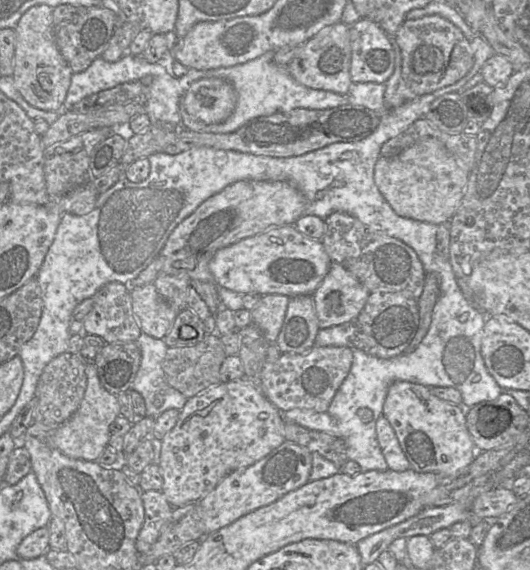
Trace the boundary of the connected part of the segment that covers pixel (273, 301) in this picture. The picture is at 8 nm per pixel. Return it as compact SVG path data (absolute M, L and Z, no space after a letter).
M281 294L263 295L251 310L252 324L261 330L270 343L276 343L289 300L288 296Z

